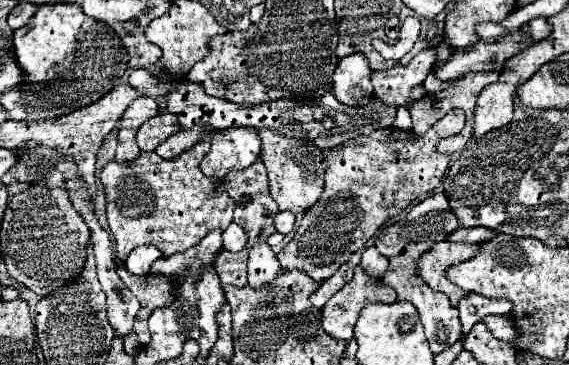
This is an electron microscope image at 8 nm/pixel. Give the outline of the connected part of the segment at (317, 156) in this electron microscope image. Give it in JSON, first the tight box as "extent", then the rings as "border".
{"extent":[258,130,326,214],"border":[[[258,130],[262,140],[260,158],[268,170],[270,194],[276,200],[280,210],[288,210],[292,214],[306,212],[312,204],[318,202],[324,188],[324,172],[326,162],[322,150],[312,144],[298,144],[296,138],[286,138],[276,130]]]}

